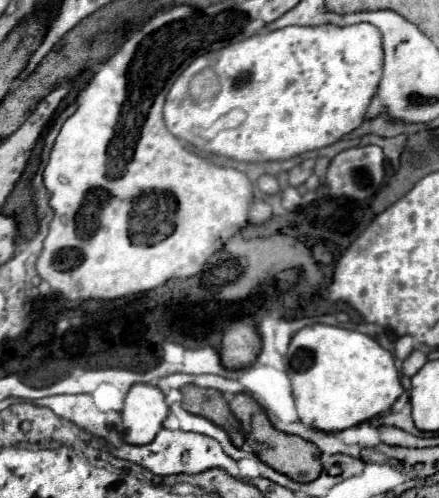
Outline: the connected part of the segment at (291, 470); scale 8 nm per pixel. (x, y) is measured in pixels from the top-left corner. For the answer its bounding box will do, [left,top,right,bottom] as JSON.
[231,394,321,482]

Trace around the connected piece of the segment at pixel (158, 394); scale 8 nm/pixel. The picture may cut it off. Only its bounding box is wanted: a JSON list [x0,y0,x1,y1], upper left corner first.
[121,384,167,444]

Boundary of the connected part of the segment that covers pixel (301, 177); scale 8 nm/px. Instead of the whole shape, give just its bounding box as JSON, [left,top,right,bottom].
[289,160,313,186]

